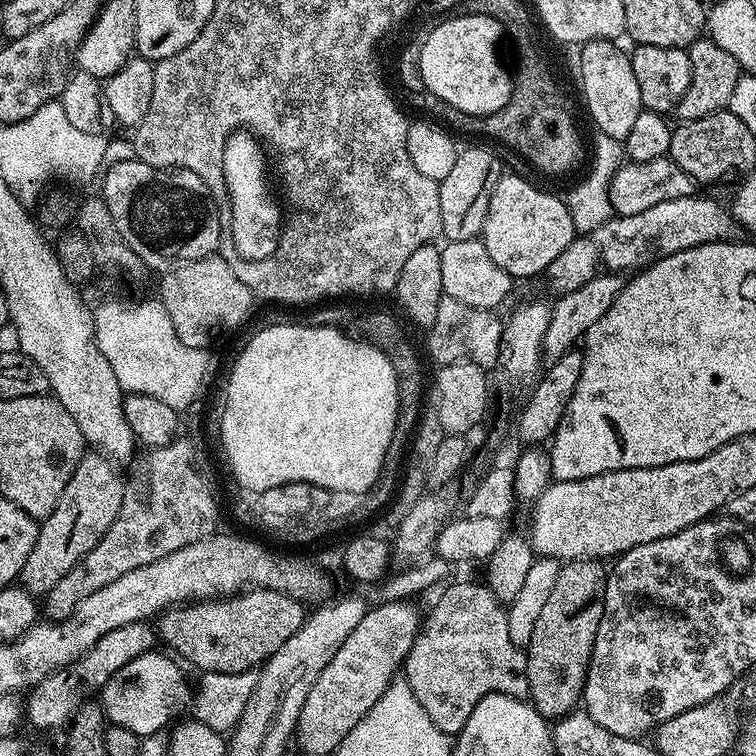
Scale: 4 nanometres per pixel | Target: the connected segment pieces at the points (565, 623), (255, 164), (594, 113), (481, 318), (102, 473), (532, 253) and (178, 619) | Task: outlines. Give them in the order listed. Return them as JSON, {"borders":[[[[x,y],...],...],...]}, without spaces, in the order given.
{"borders":[[[[602,560],[563,561],[558,570],[558,578],[554,578],[554,587],[550,589],[548,601],[538,614],[537,624],[533,627],[530,642],[525,648],[526,676],[529,701],[544,719],[557,720],[567,716],[579,705],[583,697],[589,655],[593,650],[594,638],[597,636],[598,624],[604,609],[608,573],[609,569]]],[[[247,130],[233,132],[224,143],[222,170],[224,171],[226,200],[232,203],[230,227],[234,238],[234,250],[238,250],[238,254],[244,260],[264,259],[266,249],[270,242],[279,237],[282,227],[281,205],[279,208],[268,196],[256,196],[256,180],[260,180],[264,176],[264,160],[266,164],[261,145]]],[[[592,40],[579,49],[580,88],[584,91],[584,104],[588,107],[588,116],[596,123],[595,131],[623,142],[626,134],[630,134],[630,129],[644,108],[644,103],[642,102],[642,93],[638,90],[638,82],[634,79],[632,57],[627,51],[623,52],[618,45],[619,43],[611,40]]],[[[444,296],[442,302],[438,302],[438,315],[434,318],[434,326],[430,326],[426,330],[426,336],[428,336],[428,352],[432,355],[432,360],[436,363],[436,366],[443,366],[446,364],[453,364],[454,362],[470,362],[474,366],[483,368],[485,370],[492,370],[492,367],[499,365],[501,363],[500,358],[500,344],[504,340],[504,325],[502,323],[501,317],[496,317],[497,313],[490,308],[479,308],[478,306],[466,306],[466,302],[458,302],[458,298],[450,298],[449,296]]],[[[89,451],[78,462],[74,474],[70,474],[70,482],[66,482],[66,490],[62,490],[62,498],[58,498],[58,506],[45,520],[39,521],[38,538],[34,542],[34,550],[26,557],[18,577],[19,587],[25,588],[31,596],[43,598],[47,592],[54,590],[65,574],[70,574],[74,566],[114,526],[114,518],[118,518],[126,480],[120,477],[115,463],[99,452]]],[[[501,175],[490,194],[490,210],[486,214],[482,239],[486,250],[490,250],[490,258],[494,258],[494,262],[498,262],[498,266],[502,266],[506,274],[520,278],[536,276],[539,272],[540,275],[547,273],[554,258],[558,258],[558,254],[562,254],[562,250],[566,250],[566,246],[570,246],[570,242],[576,239],[577,235],[578,231],[571,221],[570,210],[561,197],[559,200],[554,193],[535,188],[530,181],[523,180],[520,176]]],[[[249,588],[243,594],[197,600],[167,609],[159,617],[158,636],[163,643],[165,640],[172,644],[171,651],[185,665],[193,664],[201,673],[234,674],[253,671],[267,662],[286,638],[298,634],[305,619],[306,608],[301,601],[278,590]]]]}

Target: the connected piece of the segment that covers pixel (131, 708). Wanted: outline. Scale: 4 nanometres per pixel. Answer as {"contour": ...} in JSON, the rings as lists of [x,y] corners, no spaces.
{"contour":[[[160,650],[143,652],[134,658],[134,662],[126,662],[122,670],[115,672],[104,683],[102,707],[105,717],[112,724],[122,726],[143,738],[165,731],[173,723],[172,716],[178,715],[180,708],[189,707],[190,688],[188,692],[188,680],[183,672],[185,669],[171,655],[168,656],[163,656]]]}

